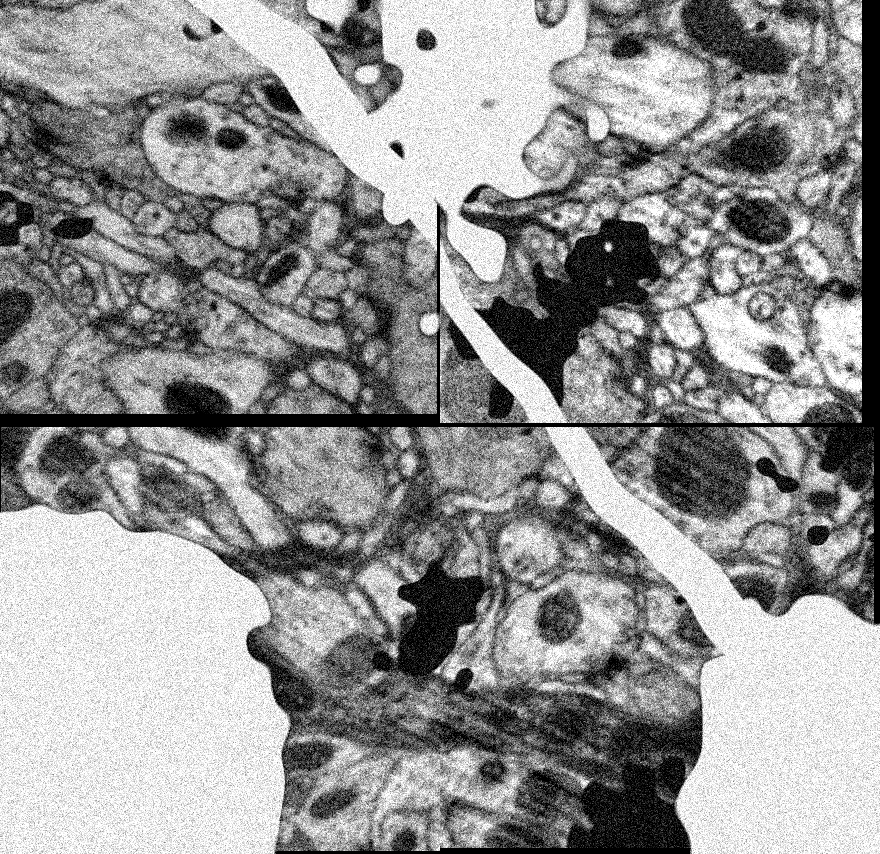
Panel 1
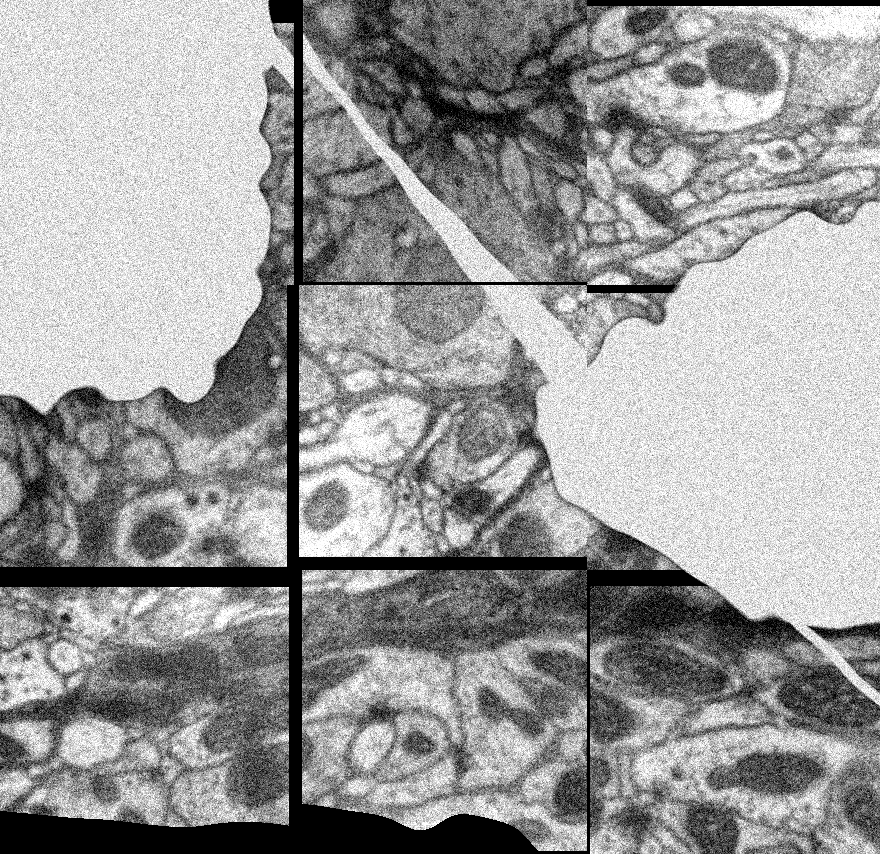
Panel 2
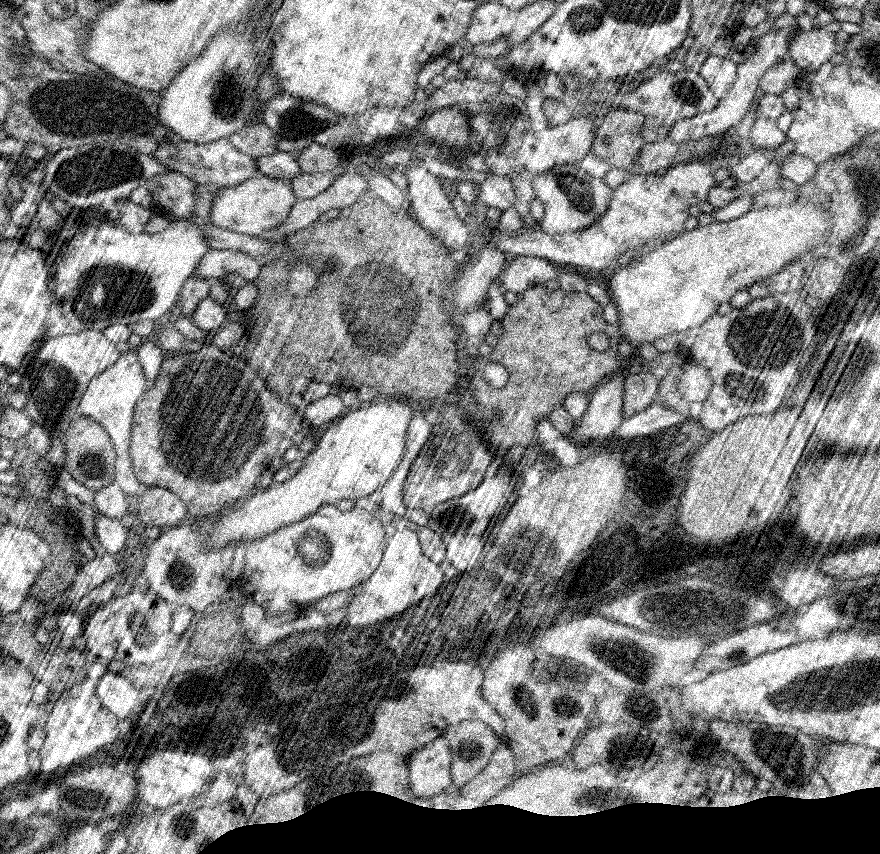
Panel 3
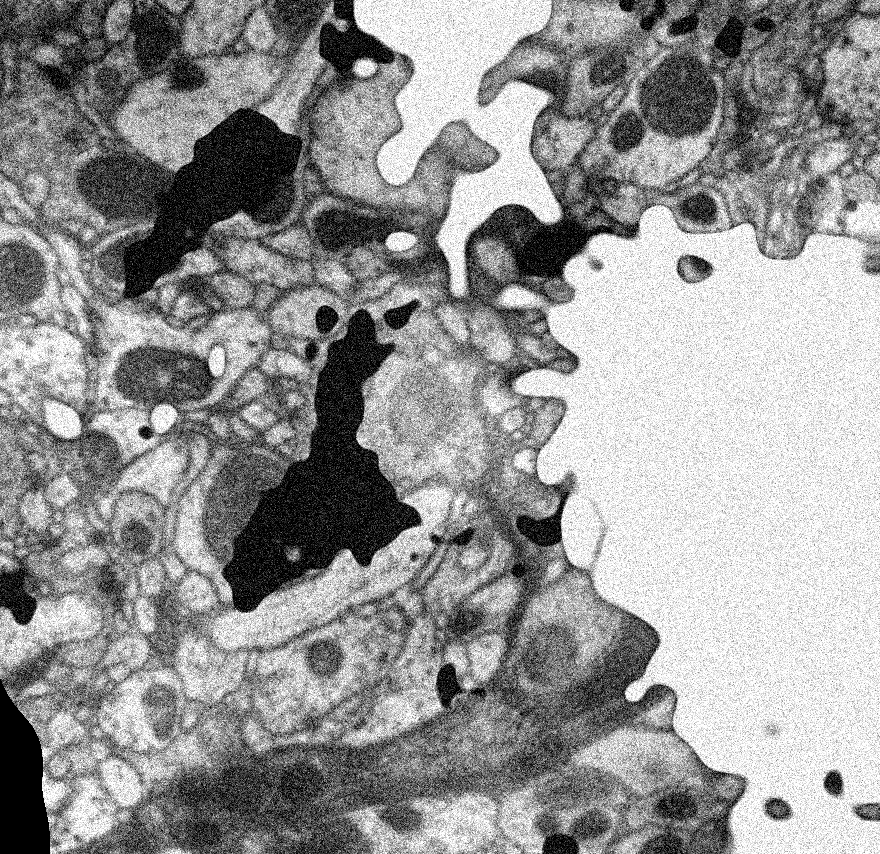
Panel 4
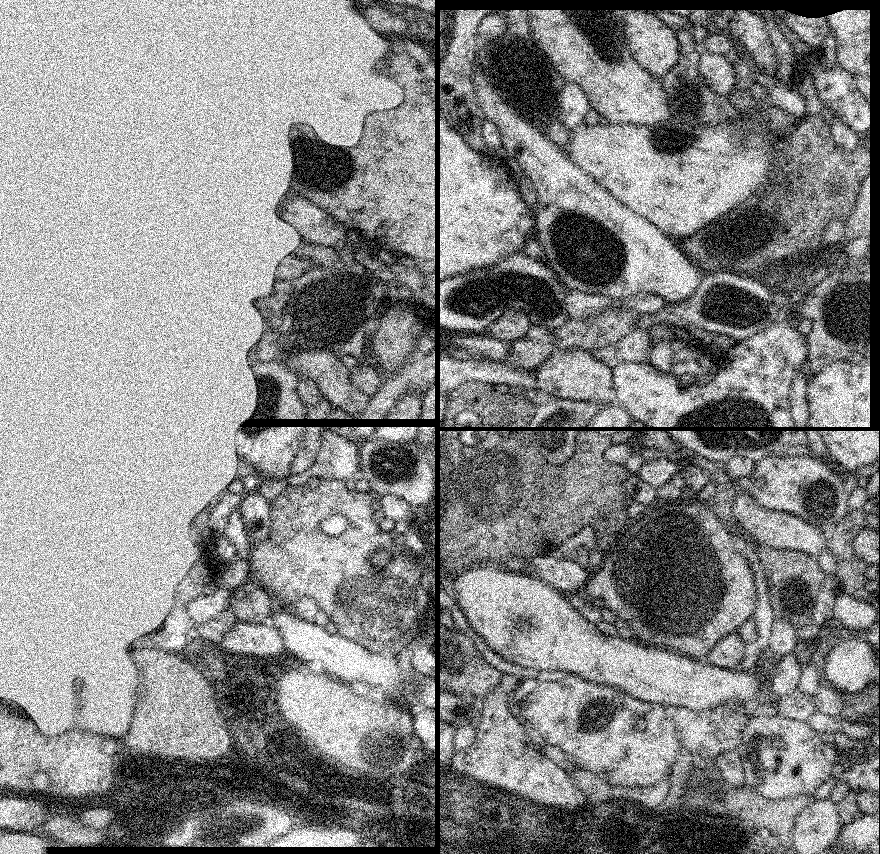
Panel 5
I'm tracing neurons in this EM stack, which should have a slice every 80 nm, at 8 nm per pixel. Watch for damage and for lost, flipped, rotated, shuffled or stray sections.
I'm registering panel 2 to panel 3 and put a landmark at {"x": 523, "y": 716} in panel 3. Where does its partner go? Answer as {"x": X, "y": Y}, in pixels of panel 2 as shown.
{"x": 479, "y": 729}

